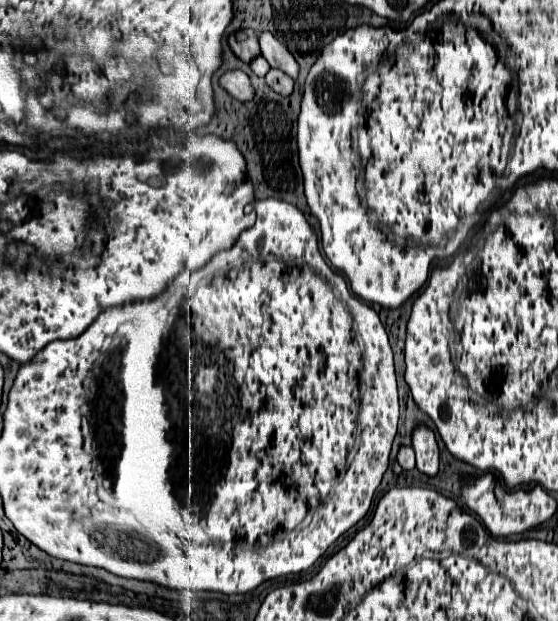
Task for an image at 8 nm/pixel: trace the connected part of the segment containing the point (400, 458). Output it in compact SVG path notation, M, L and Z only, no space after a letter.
M401 447L399 453L397 453L397 463L403 467L403 469L413 469L415 467L415 453L411 447Z

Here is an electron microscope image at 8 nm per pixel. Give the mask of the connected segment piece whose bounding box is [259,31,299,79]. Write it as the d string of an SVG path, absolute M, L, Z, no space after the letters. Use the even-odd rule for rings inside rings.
M263 31L259 33L259 47L261 47L261 55L269 61L271 67L277 67L281 71L285 71L289 77L297 79L299 67L295 57L273 37L273 33Z

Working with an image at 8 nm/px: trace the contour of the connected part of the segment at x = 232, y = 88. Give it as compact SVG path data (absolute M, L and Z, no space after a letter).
M233 69L233 71L225 71L221 77L219 77L219 87L223 87L229 95L233 95L235 99L239 101L249 101L253 97L253 87L251 87L251 81L249 77L239 71L239 69Z

